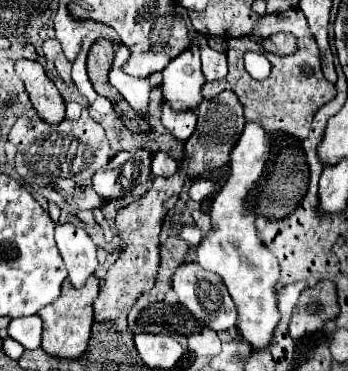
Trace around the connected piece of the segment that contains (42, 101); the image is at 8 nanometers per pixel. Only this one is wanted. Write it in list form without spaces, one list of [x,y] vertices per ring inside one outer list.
[[[18,59],[16,73],[24,81],[30,101],[34,109],[38,111],[38,115],[50,125],[62,123],[64,121],[64,99],[58,93],[56,85],[48,79],[44,67],[28,59]]]

